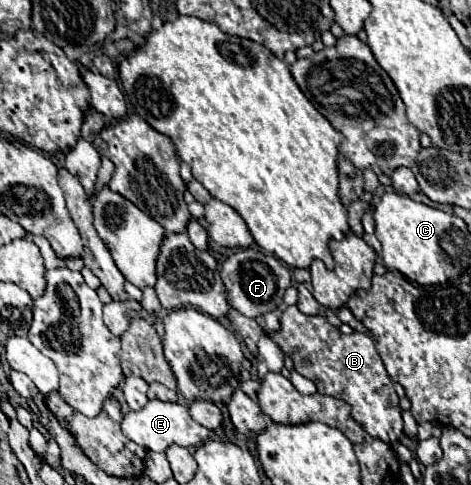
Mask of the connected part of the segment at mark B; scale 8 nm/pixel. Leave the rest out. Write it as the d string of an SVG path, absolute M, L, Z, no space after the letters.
M285 310L281 318L281 330L271 334L283 352L289 352L295 370L309 378L319 392L335 396L351 404L355 420L377 440L397 442L403 436L403 420L397 392L385 366L375 350L375 342L361 332L349 336L329 324L323 316L307 316L299 310Z

